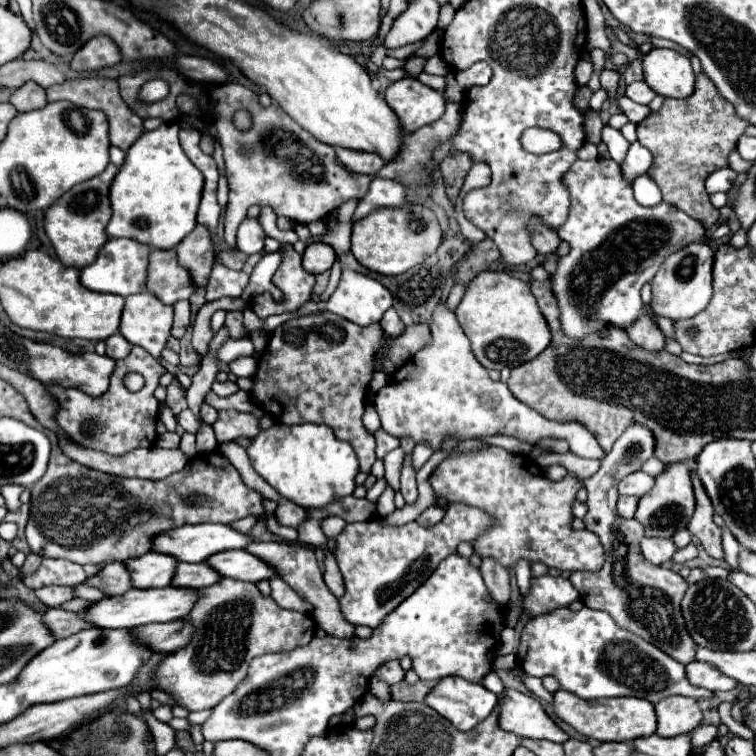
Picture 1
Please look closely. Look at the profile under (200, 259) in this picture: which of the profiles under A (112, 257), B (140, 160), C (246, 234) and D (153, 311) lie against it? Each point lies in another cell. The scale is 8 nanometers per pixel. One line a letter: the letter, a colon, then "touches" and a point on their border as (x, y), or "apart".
A: apart
B: touches (187, 235)
C: apart
D: apart

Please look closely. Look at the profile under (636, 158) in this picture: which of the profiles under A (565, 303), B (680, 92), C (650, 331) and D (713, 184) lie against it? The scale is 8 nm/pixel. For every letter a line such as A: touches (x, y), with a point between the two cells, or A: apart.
A: touches (623, 176)
B: apart
C: apart
D: apart

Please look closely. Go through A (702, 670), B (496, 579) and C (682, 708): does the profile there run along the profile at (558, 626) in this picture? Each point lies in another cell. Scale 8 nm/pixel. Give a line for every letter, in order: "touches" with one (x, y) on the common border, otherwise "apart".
A: touches (693, 683)
B: apart
C: touches (676, 695)

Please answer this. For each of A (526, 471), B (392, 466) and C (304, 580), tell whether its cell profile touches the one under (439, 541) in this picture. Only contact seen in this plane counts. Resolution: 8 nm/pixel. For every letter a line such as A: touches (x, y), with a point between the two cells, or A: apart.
A: touches (479, 508)
B: apart
C: touches (342, 614)

